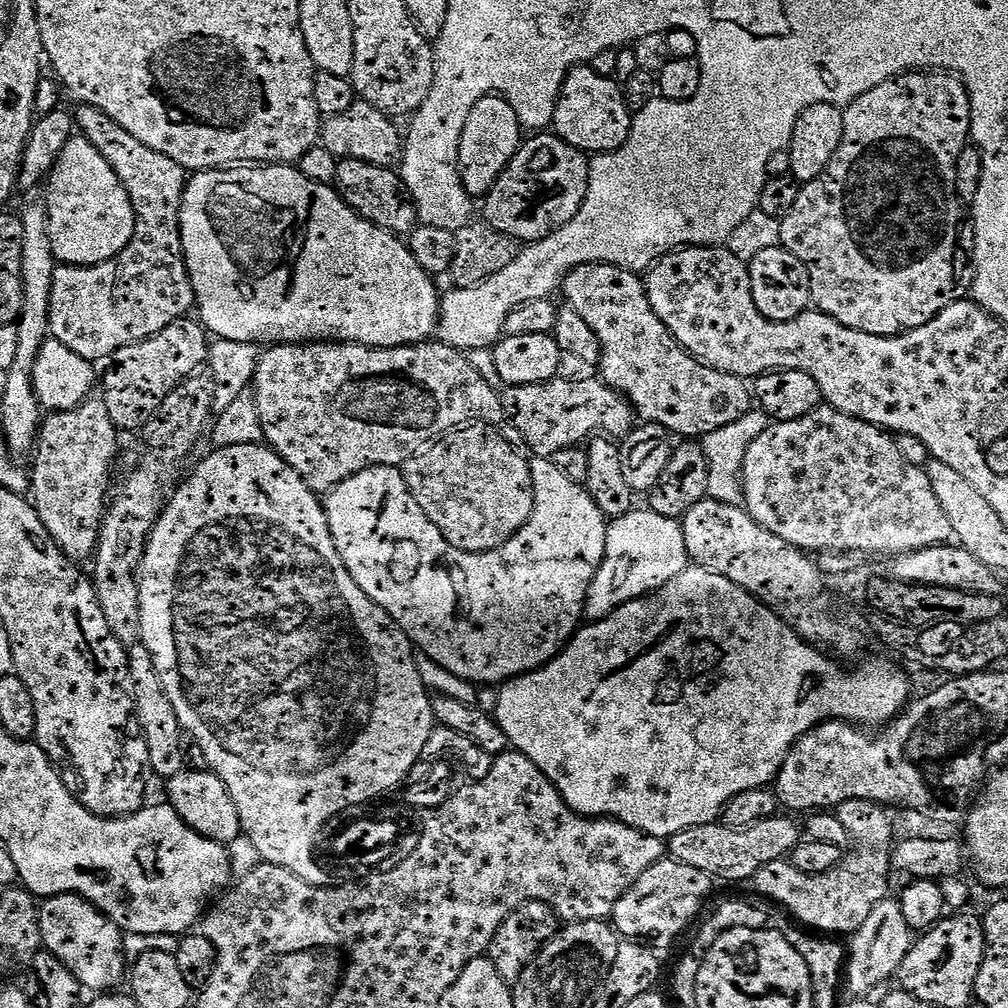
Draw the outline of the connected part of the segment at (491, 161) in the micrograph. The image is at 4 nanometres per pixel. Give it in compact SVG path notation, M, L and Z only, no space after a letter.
M484 96L472 105L470 118L466 118L466 126L462 130L462 142L458 157L458 175L464 183L465 193L469 197L483 198L498 182L502 170L514 158L514 154L522 143L522 125L514 106L503 96Z

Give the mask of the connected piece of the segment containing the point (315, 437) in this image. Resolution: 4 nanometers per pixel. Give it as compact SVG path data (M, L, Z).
M317 342L315 344L278 344L269 347L258 362L258 370L254 381L258 416L264 440L268 447L288 463L297 474L312 487L317 494L327 494L346 482L354 474L367 468L391 468L402 466L411 456L418 456L425 448L436 443L441 436L463 428L466 424L483 422L501 430L509 427L508 416L504 412L504 402L499 391L492 389L492 384L467 360L465 353L458 348L439 342L423 344L407 344L401 348L367 348L361 344L342 344L339 342Z

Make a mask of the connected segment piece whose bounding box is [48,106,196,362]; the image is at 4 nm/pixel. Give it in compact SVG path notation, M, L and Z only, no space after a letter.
M87 106L77 107L74 112L74 124L79 135L85 136L96 147L98 154L102 154L102 158L110 162L114 174L118 174L122 186L128 191L128 197L132 199L136 215L134 238L130 238L122 254L89 268L65 264L57 267L54 274L48 319L51 339L62 342L62 346L70 346L70 350L74 350L74 354L82 358L99 362L107 361L115 352L126 346L137 344L166 330L166 326L185 319L191 313L188 311L193 311L196 295L192 289L192 280L188 277L180 233L180 211L186 170L178 166L174 158L166 158L166 154L158 154L158 150L150 150L150 146L138 142L138 138L134 138L130 130L122 130L122 126L118 126L114 118L102 114L102 110Z

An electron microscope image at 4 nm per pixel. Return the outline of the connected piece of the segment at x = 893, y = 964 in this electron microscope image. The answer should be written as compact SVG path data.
M885 898L870 912L866 922L851 937L852 944L848 946L848 957L844 968L844 980L855 997L869 995L886 980L897 975L901 963L905 960L914 938L911 928L904 919L902 908L897 899Z

